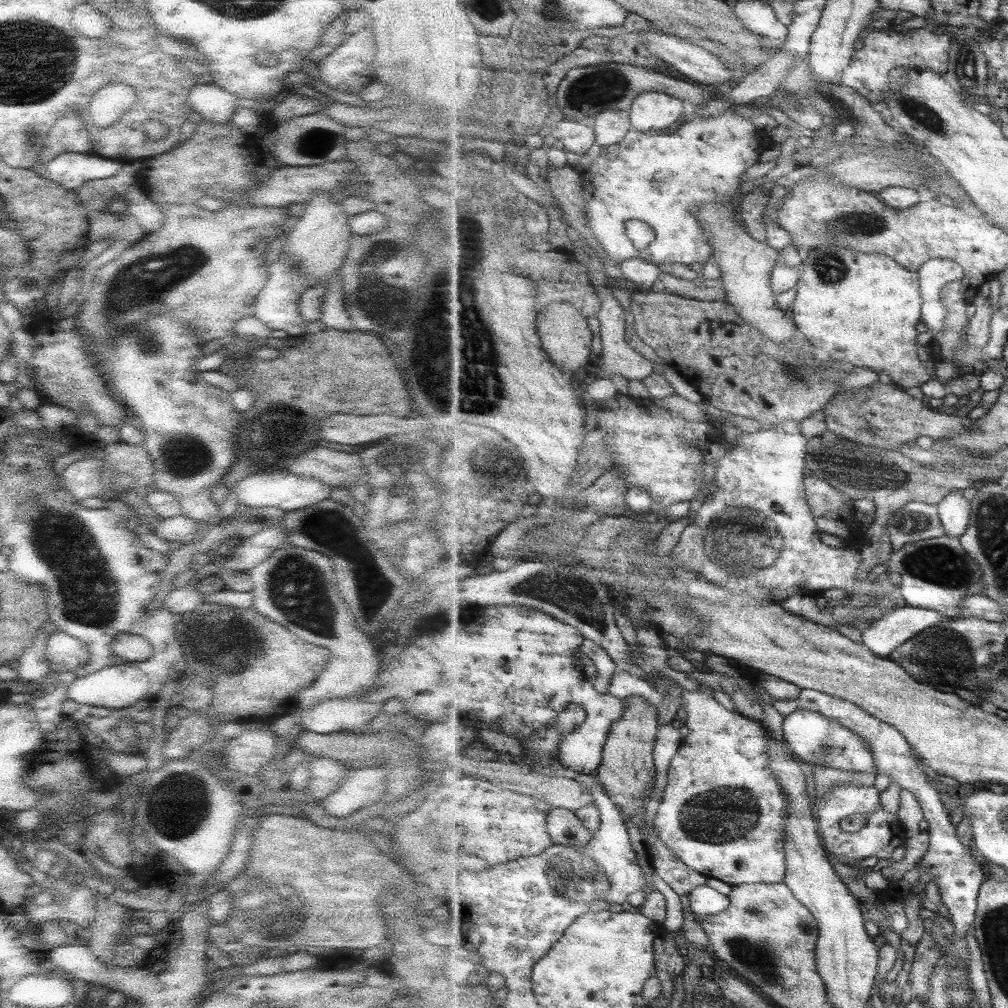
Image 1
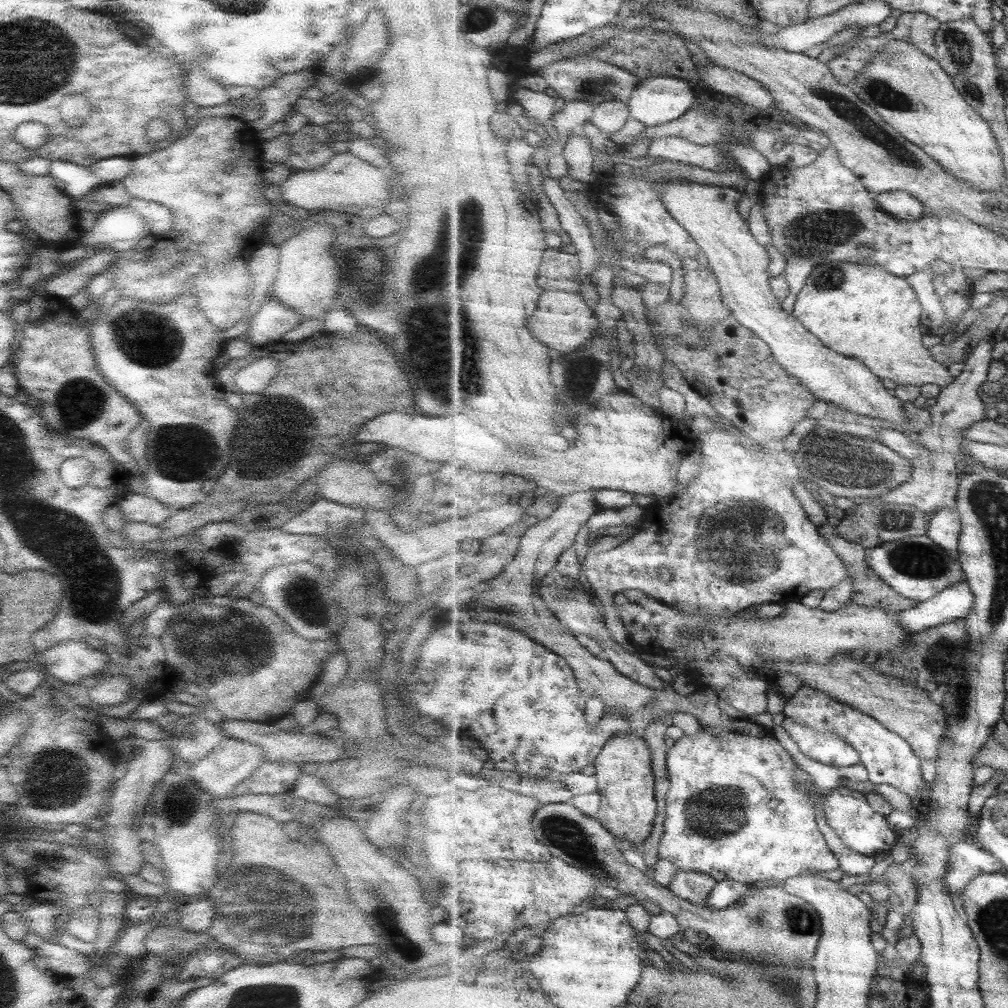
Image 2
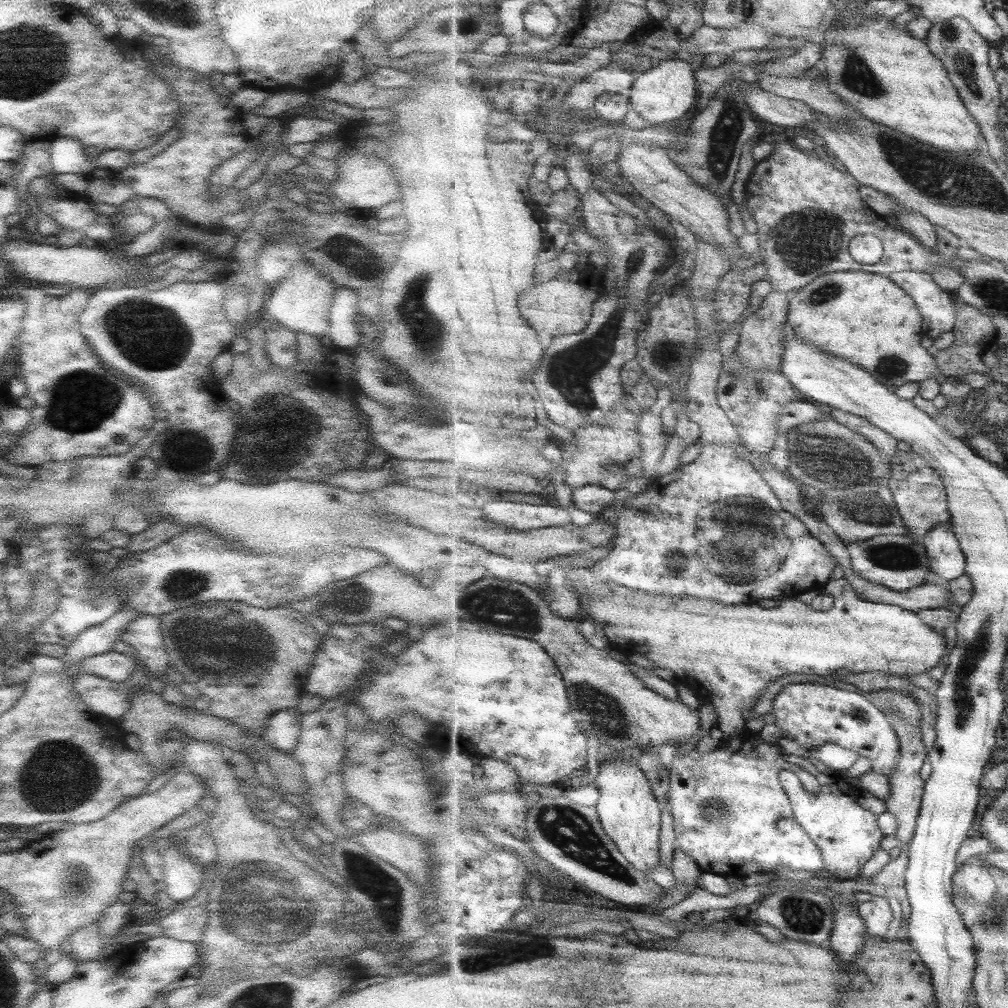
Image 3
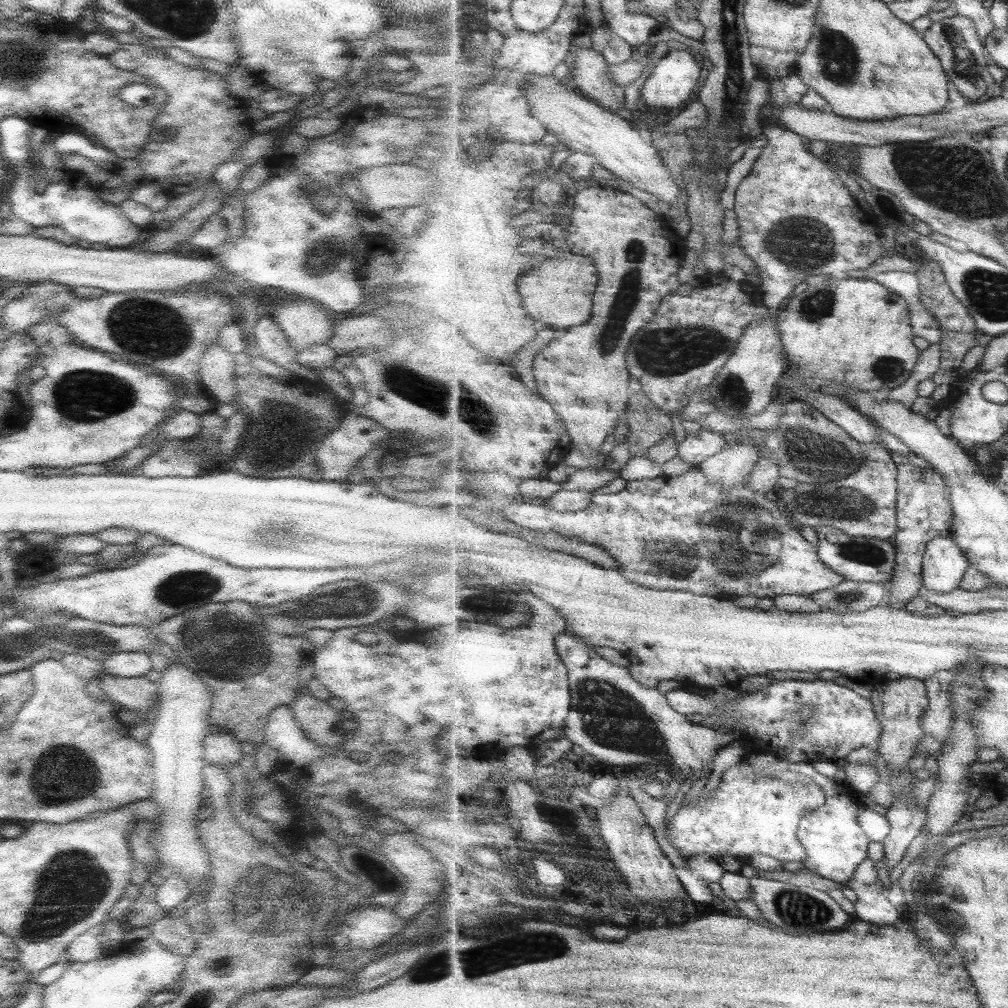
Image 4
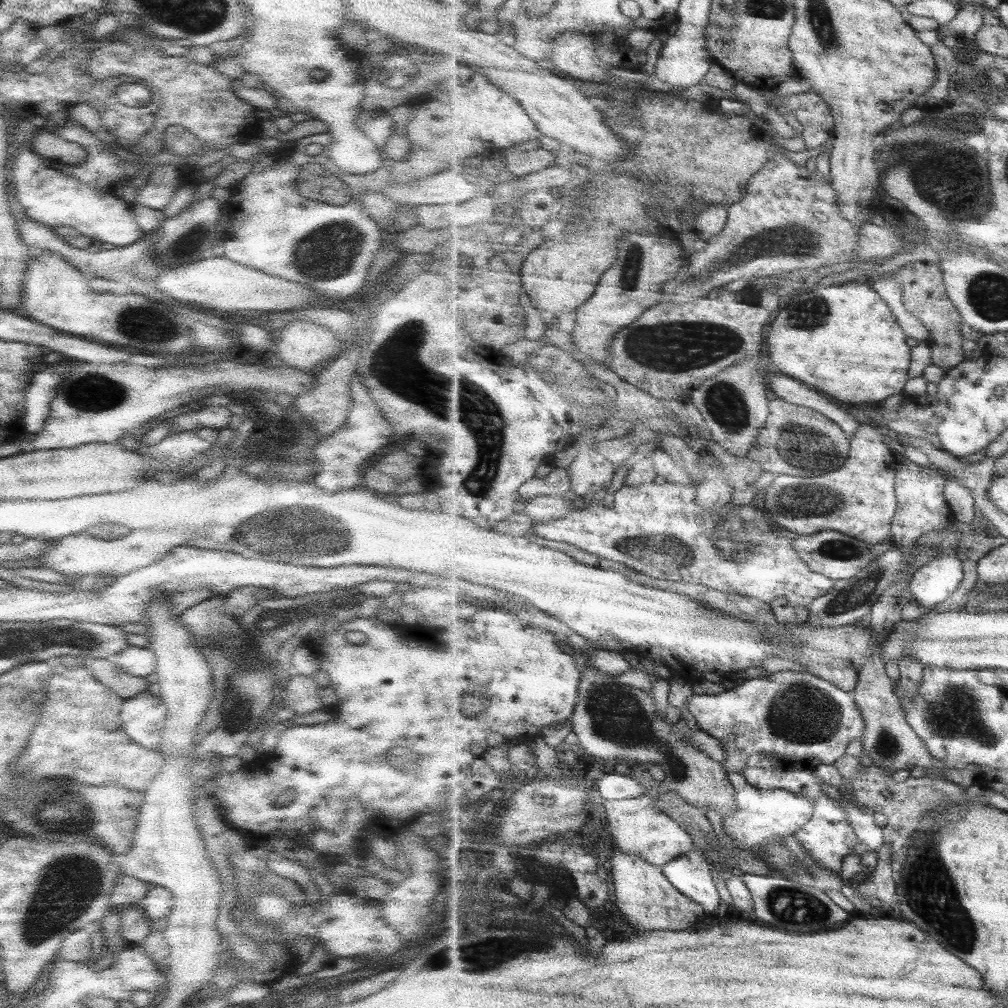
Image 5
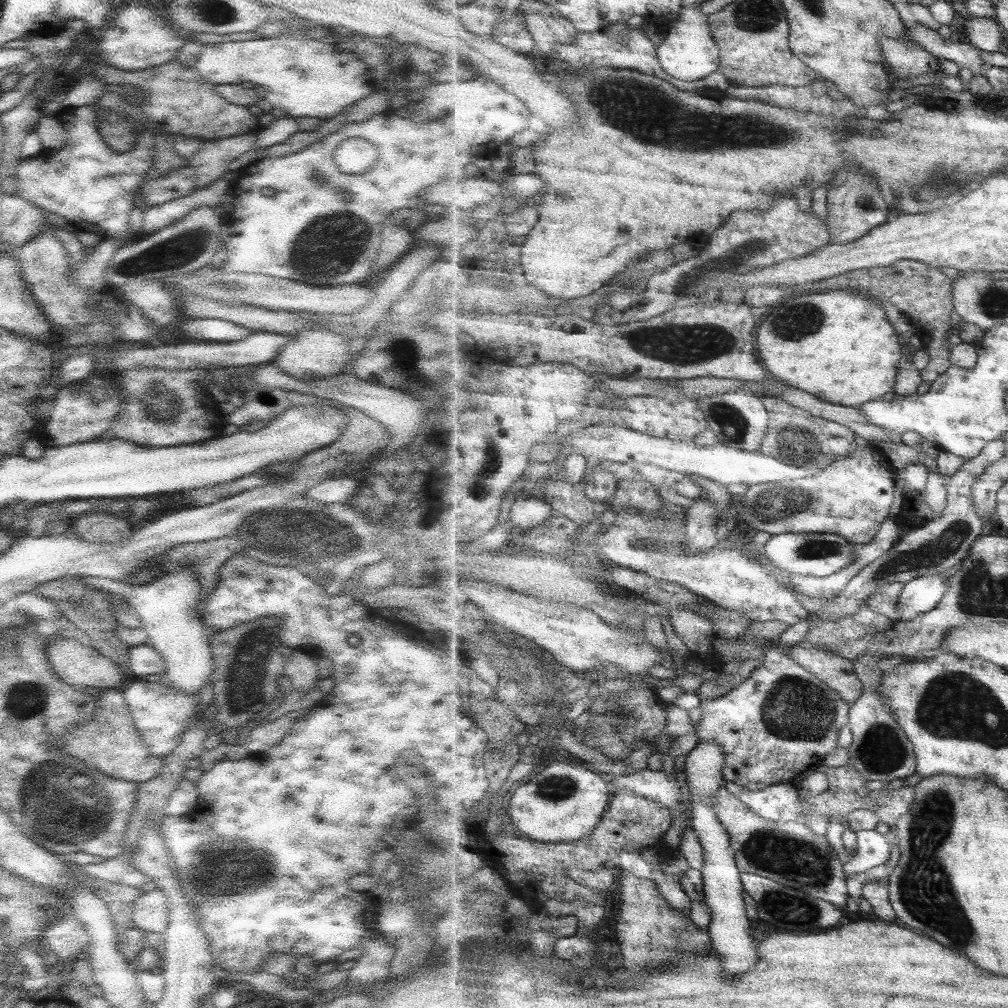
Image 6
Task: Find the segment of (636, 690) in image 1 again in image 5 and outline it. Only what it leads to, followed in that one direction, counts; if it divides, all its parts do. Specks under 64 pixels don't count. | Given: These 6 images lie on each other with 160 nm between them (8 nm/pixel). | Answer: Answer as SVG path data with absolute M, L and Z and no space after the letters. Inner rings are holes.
M733 773L729 776L736 792L736 808L723 818L722 824L725 832L737 840L741 850L748 851L753 847L763 848L767 843L785 839L786 836L793 835L803 828L814 815L814 800L809 800L800 793L782 788L757 788L746 779L743 773ZM645 793L637 798L627 800L606 800L603 803L607 816L610 834L617 841L623 852L633 856L642 856L643 860L650 862L657 868L663 868L672 860L678 859L694 848L694 837L690 829L679 821L673 820L667 813L656 811L652 806L654 802L651 793Z

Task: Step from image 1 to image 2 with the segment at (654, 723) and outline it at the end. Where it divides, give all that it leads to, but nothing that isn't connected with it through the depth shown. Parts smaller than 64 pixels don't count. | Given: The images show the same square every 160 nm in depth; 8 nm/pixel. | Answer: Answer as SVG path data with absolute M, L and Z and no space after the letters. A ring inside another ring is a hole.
M641 727L638 733L630 731L613 736L594 763L598 790L602 796L602 805L596 817L616 838L630 840L637 848L651 836L658 815L653 753L643 731Z

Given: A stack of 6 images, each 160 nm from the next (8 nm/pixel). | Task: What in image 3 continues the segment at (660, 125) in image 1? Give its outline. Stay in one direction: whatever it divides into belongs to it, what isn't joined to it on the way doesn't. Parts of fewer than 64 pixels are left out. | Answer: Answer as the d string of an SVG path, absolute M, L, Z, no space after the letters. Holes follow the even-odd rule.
M679 59L661 61L657 66L639 75L630 96L632 109L646 122L647 126L661 125L679 121L683 114L696 104L698 85L695 70L689 62Z

